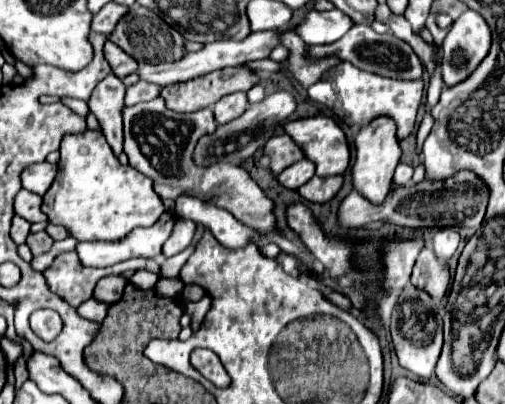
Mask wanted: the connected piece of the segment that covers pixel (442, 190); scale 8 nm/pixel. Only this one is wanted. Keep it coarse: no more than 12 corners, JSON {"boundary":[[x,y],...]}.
{"boundary":[[475,173],[393,189],[351,191],[339,223],[479,229],[489,193]]}

